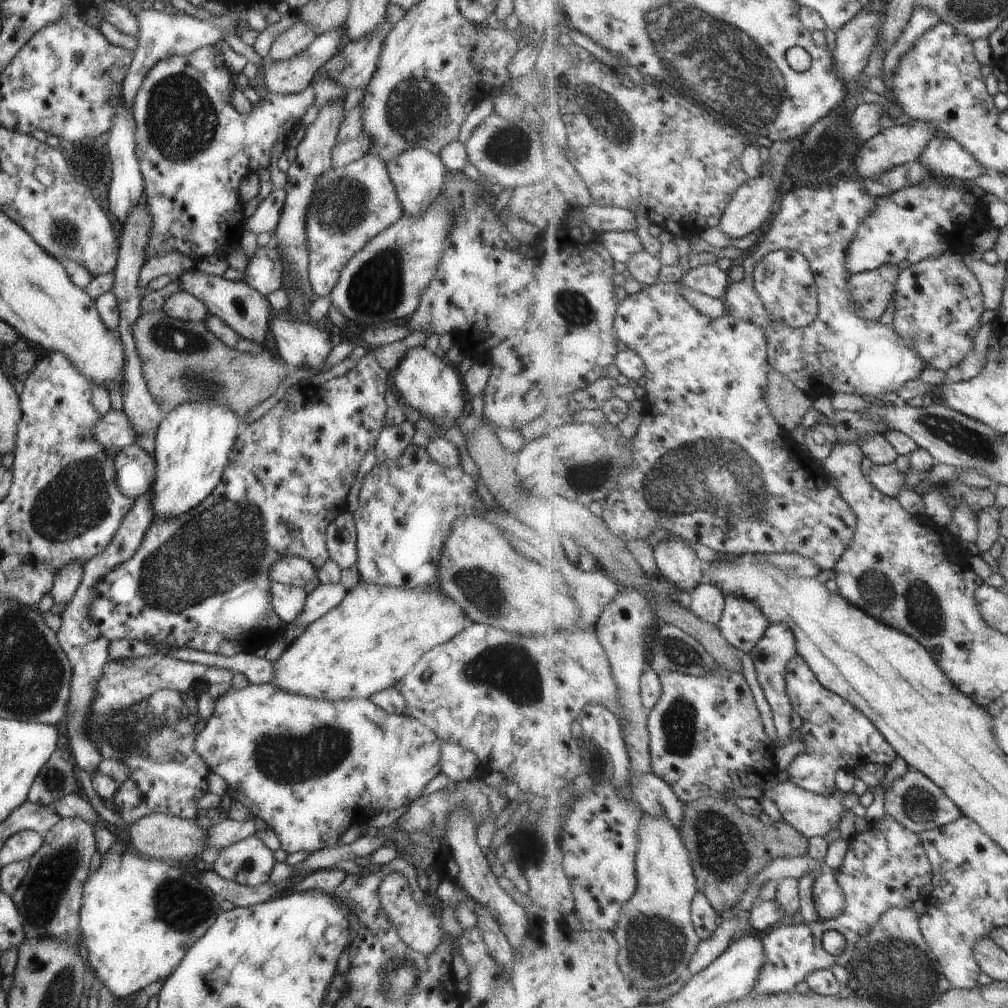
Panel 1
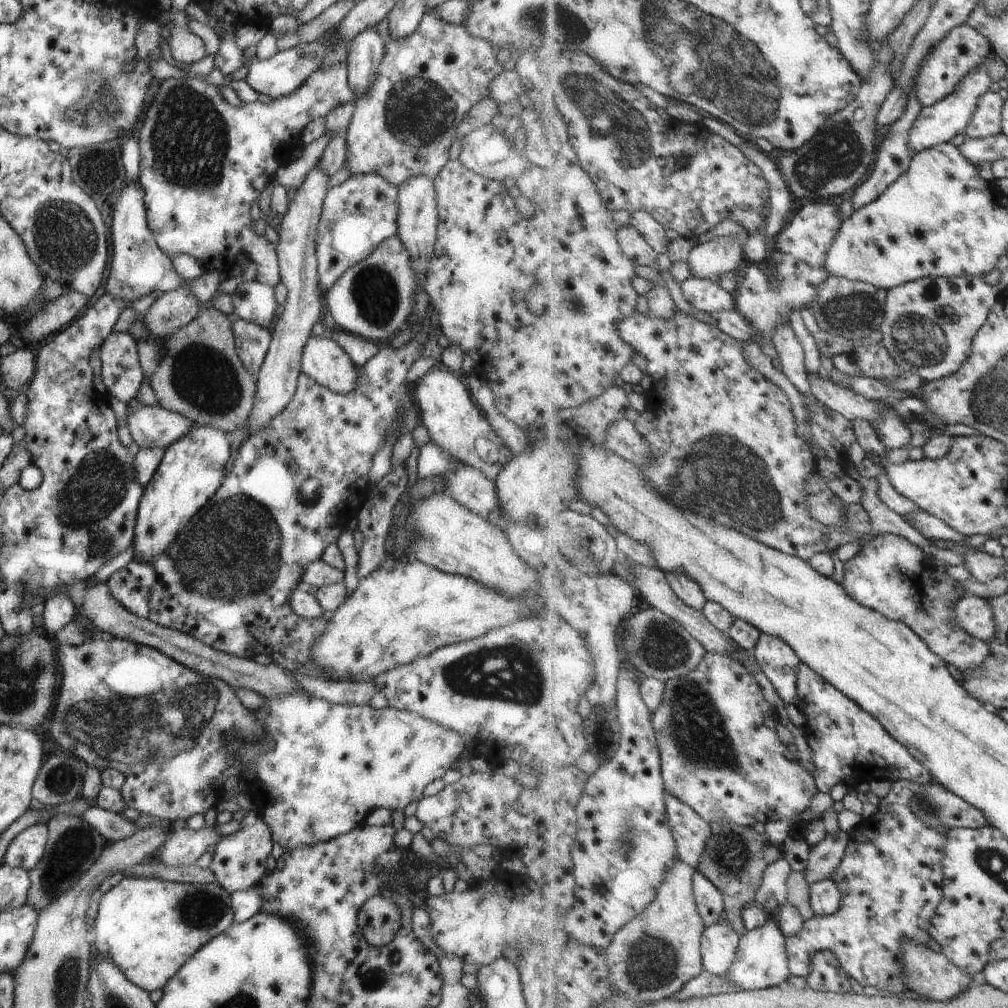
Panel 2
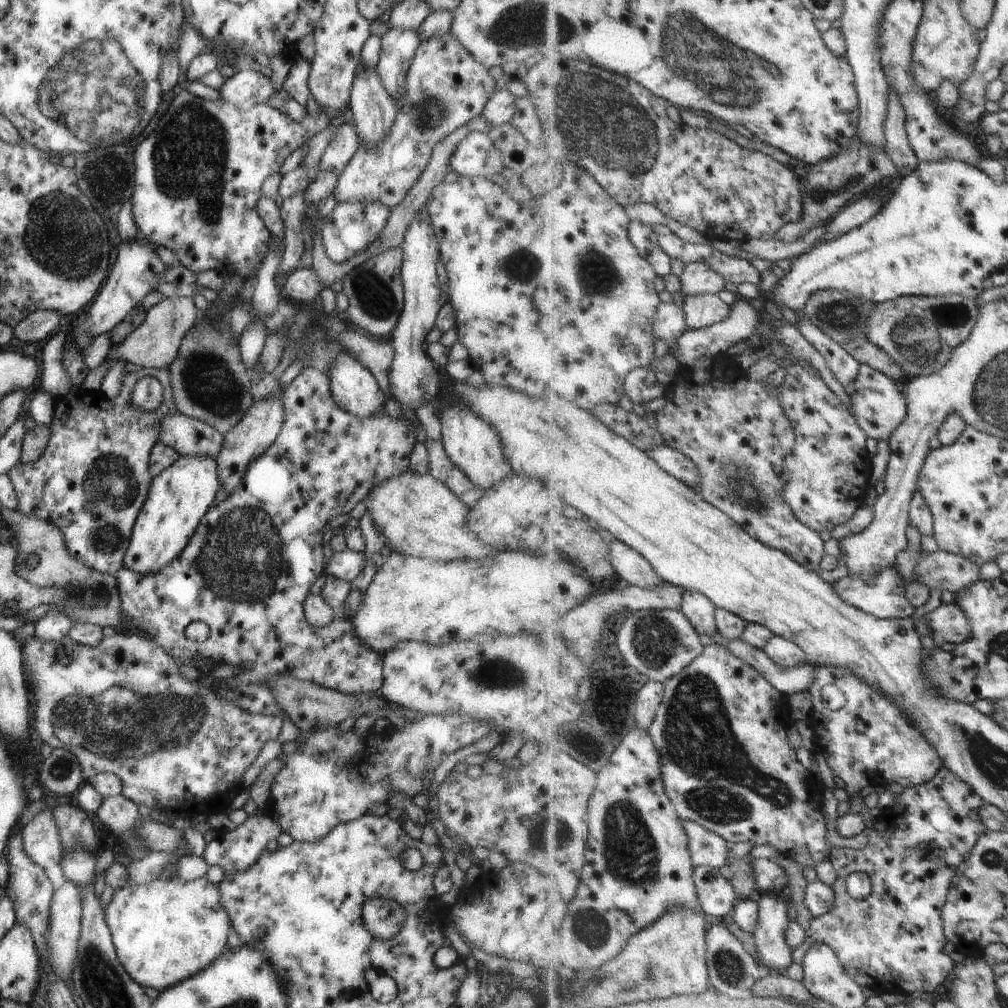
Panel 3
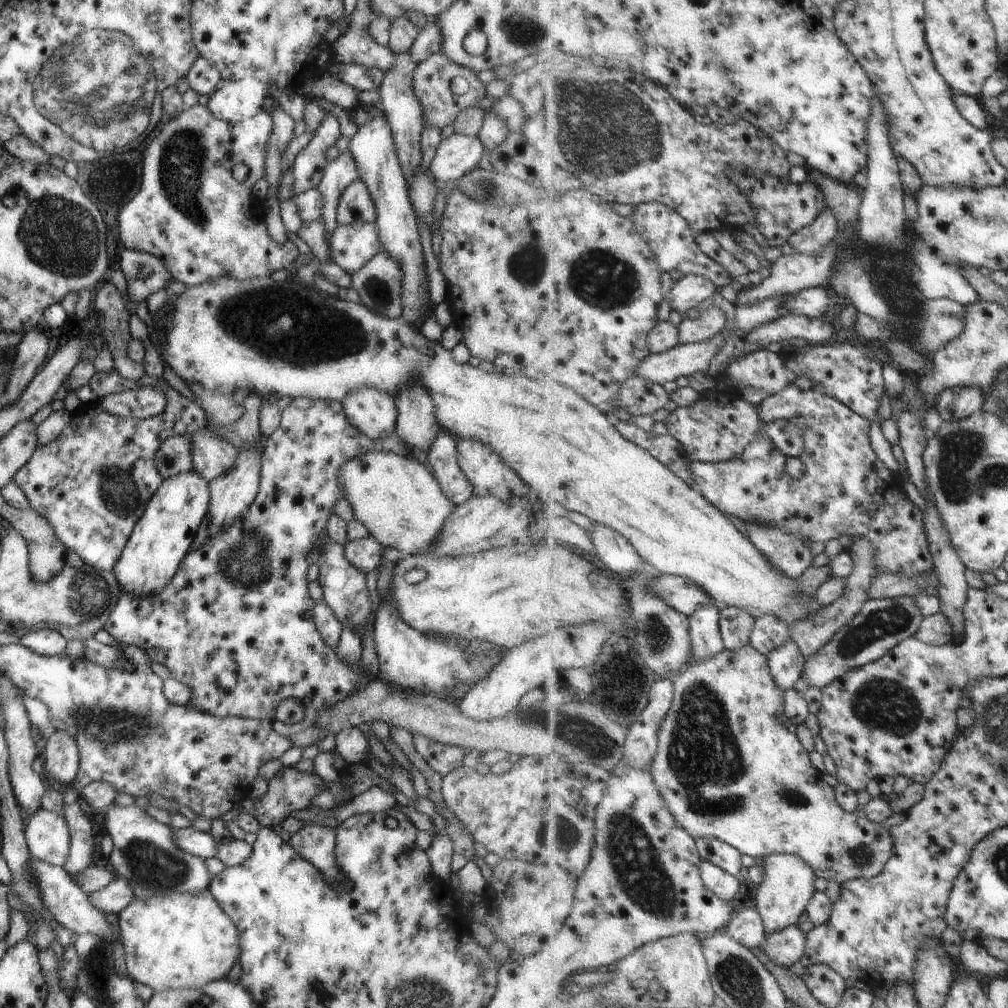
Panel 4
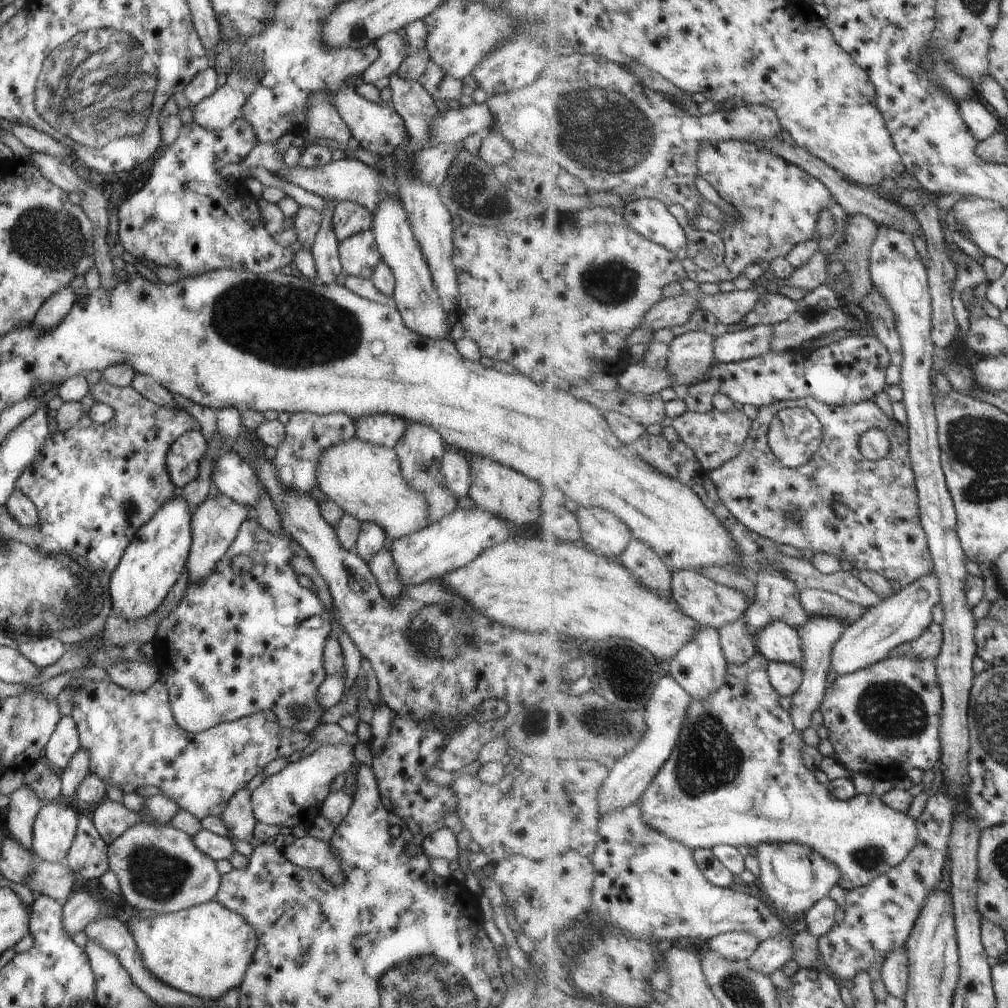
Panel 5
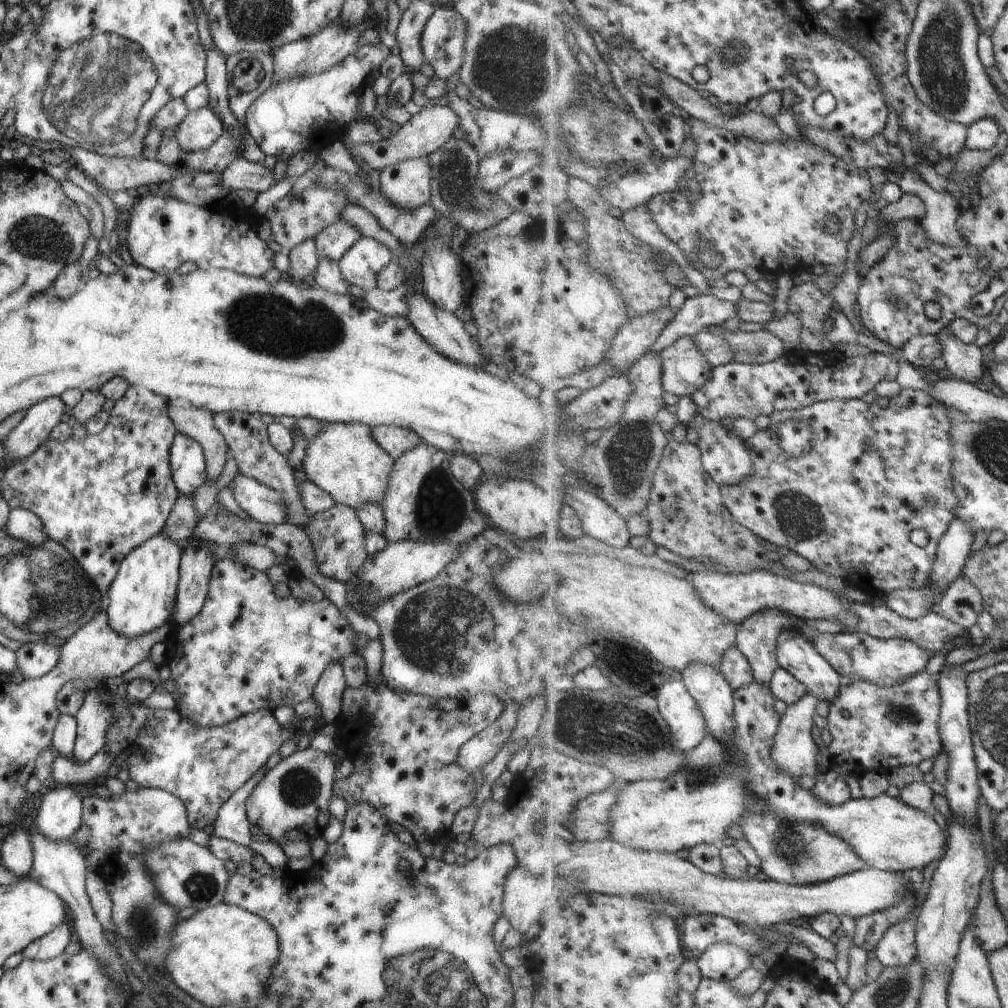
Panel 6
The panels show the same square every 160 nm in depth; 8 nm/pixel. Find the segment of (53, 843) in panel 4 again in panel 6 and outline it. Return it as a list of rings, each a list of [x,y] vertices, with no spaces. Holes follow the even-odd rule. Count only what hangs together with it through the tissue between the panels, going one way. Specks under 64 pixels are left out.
[[[53,784],[43,791],[31,828],[52,841],[72,840],[81,809],[82,800],[72,786]]]

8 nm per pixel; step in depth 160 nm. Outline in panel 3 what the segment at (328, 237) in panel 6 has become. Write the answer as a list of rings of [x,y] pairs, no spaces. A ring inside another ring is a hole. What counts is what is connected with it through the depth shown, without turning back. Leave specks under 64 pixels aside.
[[[449,32],[440,37],[420,41],[415,47],[414,57],[402,80],[404,93],[395,100],[396,113],[393,124],[375,147],[358,142],[353,156],[336,178],[336,185],[332,190],[333,198],[337,203],[359,201],[379,203],[387,208],[393,208],[401,202],[411,185],[418,179],[437,141],[453,129],[465,125],[471,118],[480,116],[484,104],[495,91],[494,82],[487,69],[473,60],[473,57]]]

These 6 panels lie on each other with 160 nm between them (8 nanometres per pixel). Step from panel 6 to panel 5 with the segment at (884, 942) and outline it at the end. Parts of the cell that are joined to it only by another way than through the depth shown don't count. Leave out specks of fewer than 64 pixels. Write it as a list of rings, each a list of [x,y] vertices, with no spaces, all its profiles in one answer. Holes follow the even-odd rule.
[[[906,948],[901,950],[893,950],[893,954],[889,954],[885,958],[883,968],[881,970],[881,980],[887,986],[889,994],[893,994],[895,998],[906,1002],[907,992],[909,988],[909,958]]]

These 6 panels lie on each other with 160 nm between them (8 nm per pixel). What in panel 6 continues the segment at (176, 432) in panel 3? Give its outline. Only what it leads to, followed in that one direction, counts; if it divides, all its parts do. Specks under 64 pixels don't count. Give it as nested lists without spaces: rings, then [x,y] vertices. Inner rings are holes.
[[[239,472],[234,476],[234,482],[227,487],[232,489],[236,504],[251,519],[264,524],[283,524],[286,522],[284,502],[280,494],[271,487]]]

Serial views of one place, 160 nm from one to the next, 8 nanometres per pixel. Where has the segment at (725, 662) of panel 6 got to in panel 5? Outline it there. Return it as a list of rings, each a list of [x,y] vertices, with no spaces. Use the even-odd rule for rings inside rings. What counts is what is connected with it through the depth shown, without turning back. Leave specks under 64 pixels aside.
[[[746,614],[720,629],[721,647],[724,648],[728,665],[741,666],[758,652],[753,634],[749,630],[751,628]]]

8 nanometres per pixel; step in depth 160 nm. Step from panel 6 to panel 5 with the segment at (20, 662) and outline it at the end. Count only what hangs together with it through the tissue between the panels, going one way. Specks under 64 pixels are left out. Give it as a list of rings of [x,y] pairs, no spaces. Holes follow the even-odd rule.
[[[48,635],[47,637],[21,638],[17,650],[37,668],[45,669],[55,663],[67,647],[61,640]]]

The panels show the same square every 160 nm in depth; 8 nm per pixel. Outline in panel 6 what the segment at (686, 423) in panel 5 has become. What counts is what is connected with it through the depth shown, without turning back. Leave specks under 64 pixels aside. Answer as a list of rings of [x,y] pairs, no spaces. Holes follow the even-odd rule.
[[[695,415],[686,428],[698,433],[697,446],[702,452],[704,467],[719,486],[730,487],[741,484],[741,481],[746,480],[746,476],[753,474],[753,455],[749,452],[748,446],[745,446],[745,438],[741,438],[741,434],[737,434],[733,429],[729,431],[721,423],[713,422],[701,415]]]

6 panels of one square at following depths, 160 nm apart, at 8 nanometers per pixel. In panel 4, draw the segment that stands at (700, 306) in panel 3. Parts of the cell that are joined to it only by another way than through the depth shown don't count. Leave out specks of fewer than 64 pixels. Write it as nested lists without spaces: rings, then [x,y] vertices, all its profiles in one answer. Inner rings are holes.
[[[707,303],[702,307],[697,319],[683,317],[679,326],[679,345],[702,343],[711,340],[715,335],[725,332],[725,316],[719,308]]]

